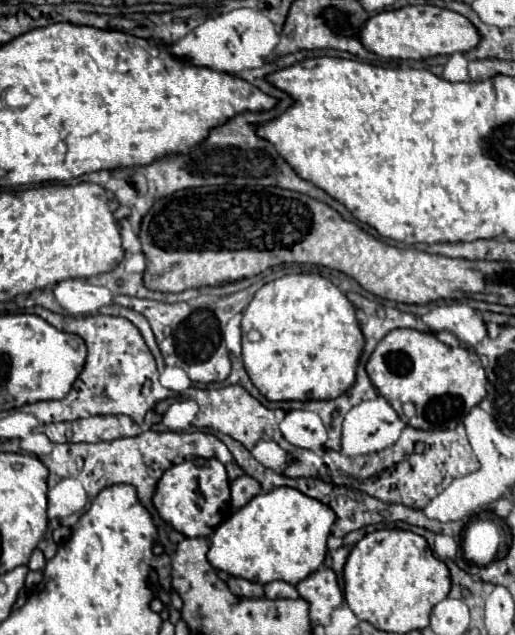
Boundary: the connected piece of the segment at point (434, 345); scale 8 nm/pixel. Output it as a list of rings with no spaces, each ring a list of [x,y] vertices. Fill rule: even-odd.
[[[393,329],[387,333],[369,357],[365,369],[377,391],[393,405],[399,417],[417,429],[433,429],[445,421],[459,423],[487,395],[485,369],[471,351],[465,347],[447,347],[433,333],[415,329]],[[405,403],[415,405],[415,417],[407,419],[403,415]]]

